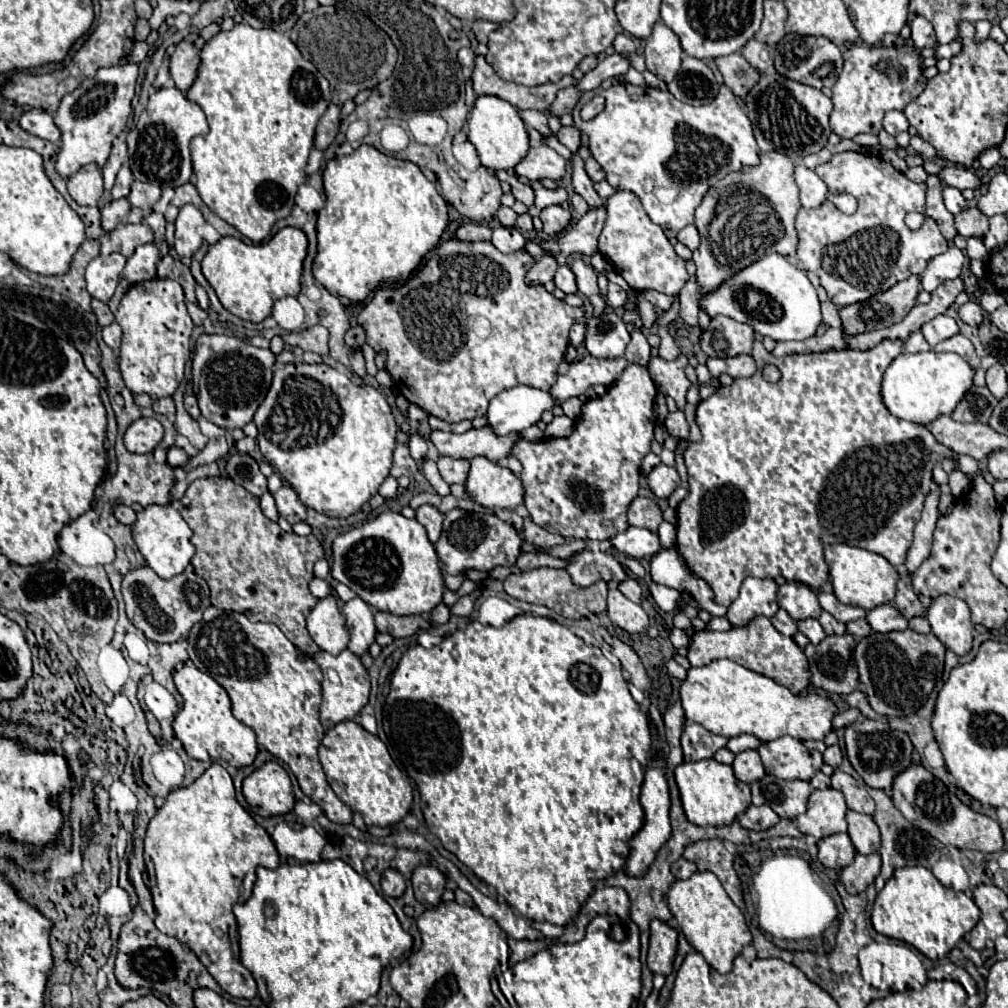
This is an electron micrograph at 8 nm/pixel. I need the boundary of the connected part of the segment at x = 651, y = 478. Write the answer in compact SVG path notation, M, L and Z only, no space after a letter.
M662 463L648 475L648 485L656 497L670 497L672 491L680 485L680 475L674 467Z

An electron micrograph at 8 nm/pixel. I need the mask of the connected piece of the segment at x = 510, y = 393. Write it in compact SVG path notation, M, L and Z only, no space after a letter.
M518 385L498 393L488 407L488 425L494 427L496 435L512 431L524 431L536 425L546 409L552 409L556 399L550 391Z

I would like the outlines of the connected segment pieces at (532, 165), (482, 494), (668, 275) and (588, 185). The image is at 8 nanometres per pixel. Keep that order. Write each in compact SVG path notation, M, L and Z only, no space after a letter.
M548 145L530 147L526 157L514 167L518 177L528 177L530 181L540 181L544 177L558 181L566 173L566 161Z
M486 457L472 459L466 491L488 509L516 509L524 499L522 481L508 467Z
M618 191L606 199L608 219L598 237L598 251L614 265L632 289L656 289L662 293L680 293L688 281L684 259L674 251L674 245L664 235L662 227L654 225L646 215L642 201L632 191Z
M572 153L572 187L578 195L582 195L590 207L596 207L598 203L602 203L602 197L598 197L598 193L594 191L594 181L590 179L590 175L586 173L584 161L578 153Z

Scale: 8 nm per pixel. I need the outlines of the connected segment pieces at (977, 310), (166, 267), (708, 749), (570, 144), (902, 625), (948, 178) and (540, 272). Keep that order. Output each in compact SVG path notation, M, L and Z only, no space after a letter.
M968 301L968 303L964 303L964 305L960 307L958 315L960 315L960 319L962 319L964 323L968 323L968 325L972 325L972 327L978 327L978 325L984 323L984 309L980 307L978 301Z
M170 253L160 259L160 263L158 263L158 277L168 277L168 279L178 281L178 283L182 285L184 293L186 293L186 299L192 301L192 303L198 303L198 301L196 301L196 295L194 295L194 285L196 285L196 281L194 281L194 277L190 275L190 269L188 269L182 261L172 259Z
M686 723L684 729L686 733L682 733L682 749L686 757L690 757L692 761L710 759L718 749L722 749L728 743L726 737L714 735L712 731L698 723Z
M576 125L570 127L560 127L560 131L556 133L556 137L560 139L560 143L564 143L570 151L578 151L580 143L582 143L582 133Z
M884 603L874 607L868 615L866 621L870 623L870 627L878 633L890 633L890 631L902 631L908 629L908 619L902 615L902 611L898 611L892 603Z
M946 165L940 173L940 179L944 185L956 187L960 191L962 189L978 189L982 185L980 177L972 169L966 169L960 165Z
M546 255L534 265L534 271L530 271L530 275L526 277L526 283L548 283L554 279L558 267L560 267L558 261L554 257Z

